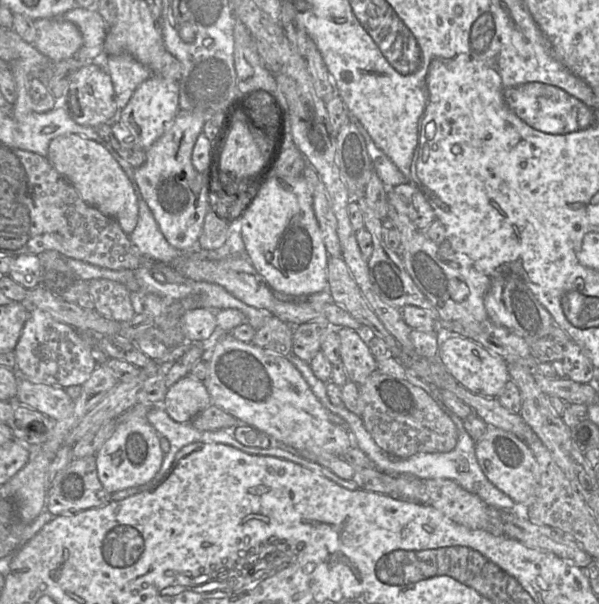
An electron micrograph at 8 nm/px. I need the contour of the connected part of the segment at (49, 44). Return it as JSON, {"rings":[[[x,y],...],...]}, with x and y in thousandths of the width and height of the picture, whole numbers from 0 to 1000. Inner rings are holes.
{"rings":[[[85,31],[78,45],[62,55],[60,81],[87,103],[120,94],[139,73],[132,46],[117,35]]]}

